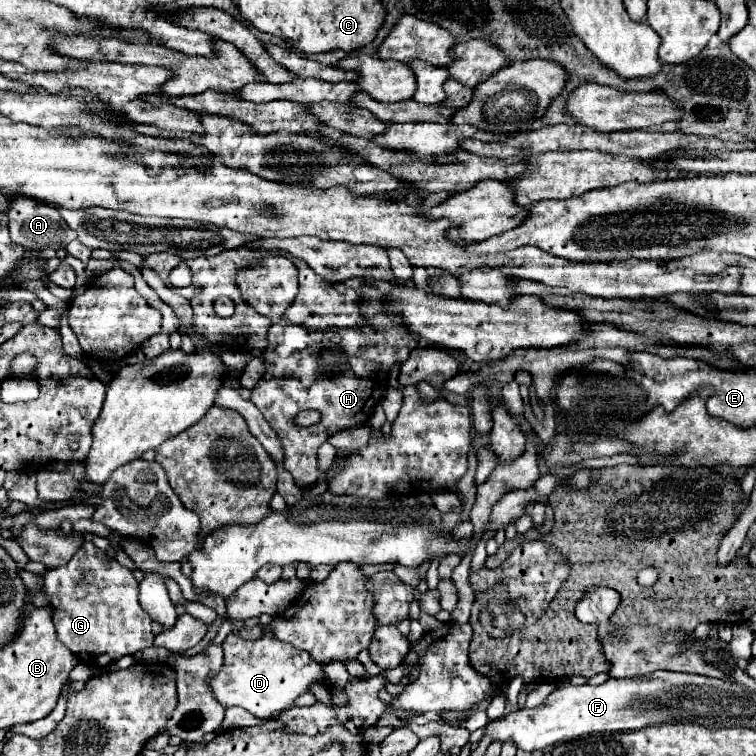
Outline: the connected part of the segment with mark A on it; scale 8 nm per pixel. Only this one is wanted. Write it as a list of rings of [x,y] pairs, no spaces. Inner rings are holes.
[[[18,197],[10,203],[8,213],[10,235],[26,249],[60,249],[76,239],[76,231],[64,223],[60,213],[42,201]]]

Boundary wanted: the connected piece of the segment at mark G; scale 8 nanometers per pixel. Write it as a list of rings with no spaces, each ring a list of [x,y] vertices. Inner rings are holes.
[[[86,541],[68,565],[44,573],[44,591],[52,599],[58,639],[88,667],[106,667],[112,663],[112,659],[118,661],[124,655],[134,655],[152,647],[154,643],[150,617],[142,613],[142,607],[138,603],[138,583],[134,579],[134,573],[122,567],[118,561],[108,561],[106,553],[96,549],[92,541]]]

